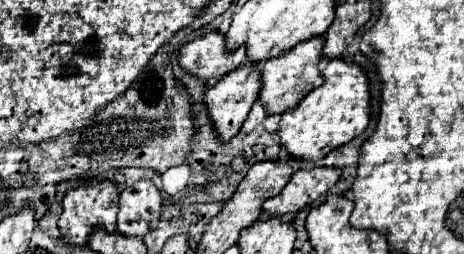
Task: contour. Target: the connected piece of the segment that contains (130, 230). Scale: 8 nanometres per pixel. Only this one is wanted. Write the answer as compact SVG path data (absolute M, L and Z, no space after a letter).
M140 180L120 194L118 234L144 238L156 228L162 208L162 194L150 180Z

